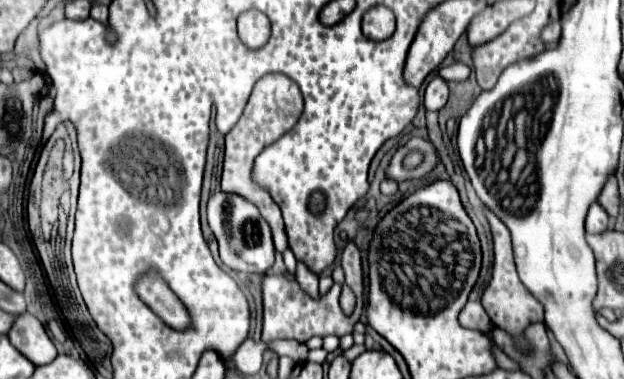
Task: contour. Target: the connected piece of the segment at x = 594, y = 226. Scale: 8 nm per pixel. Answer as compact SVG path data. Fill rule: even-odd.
M594 201L586 215L586 231L602 233L602 231L606 231L606 225L608 225L608 213L602 209L602 205L598 201Z

